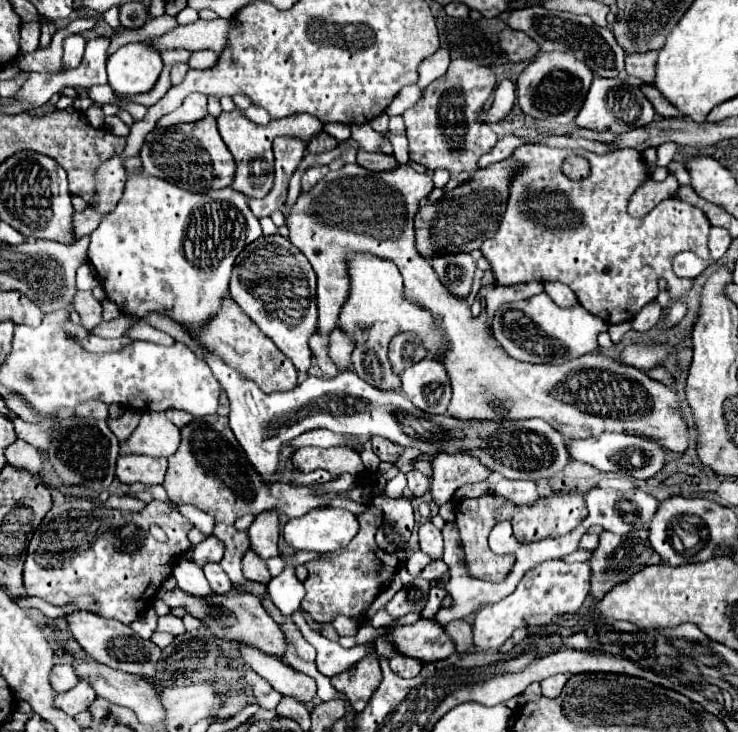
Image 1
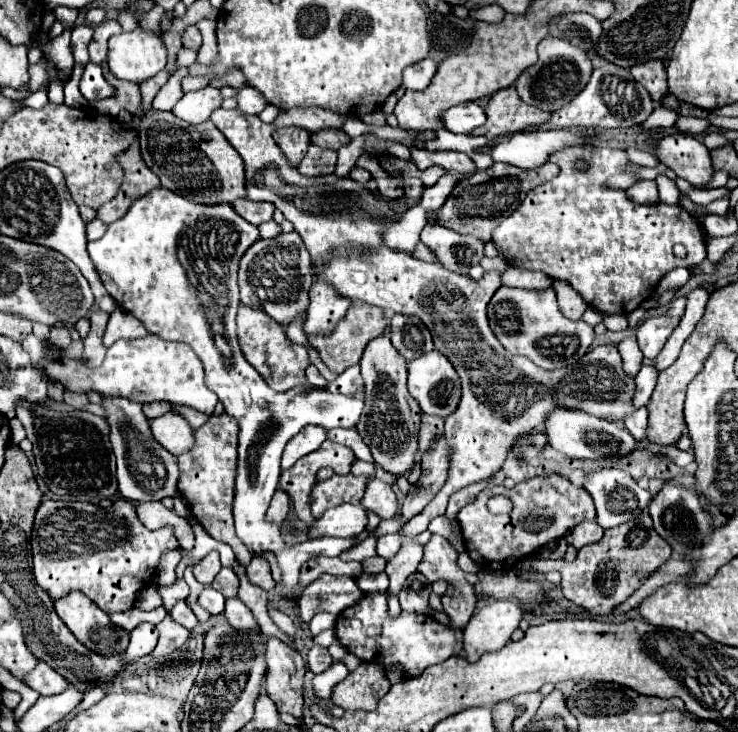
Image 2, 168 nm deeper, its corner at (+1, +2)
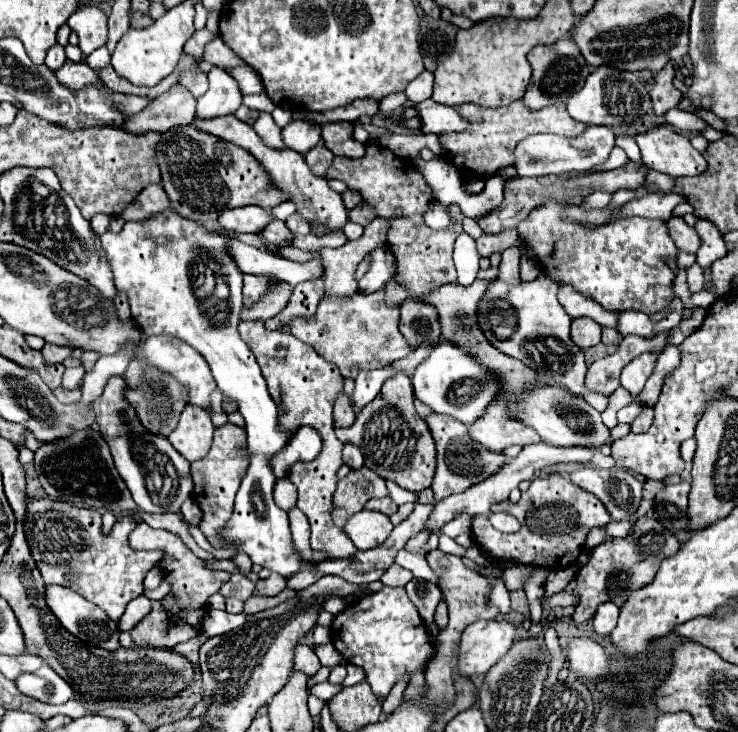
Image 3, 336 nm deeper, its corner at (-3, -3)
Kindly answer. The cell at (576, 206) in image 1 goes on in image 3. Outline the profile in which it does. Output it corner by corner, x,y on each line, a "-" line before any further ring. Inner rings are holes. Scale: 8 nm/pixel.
577,198
571,204
549,200
517,226
521,238
535,252
541,272
549,274
555,282
571,284
609,312
639,310
645,314
657,314
665,310
675,296
675,274
665,264
665,258
677,256
677,246
673,244
665,222
635,216
613,220
597,228
585,228
577,222
565,222
559,218
565,208
579,206
581,202
583,198

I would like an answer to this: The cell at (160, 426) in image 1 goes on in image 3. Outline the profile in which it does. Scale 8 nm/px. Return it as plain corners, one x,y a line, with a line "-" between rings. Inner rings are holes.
189,404
181,414
179,426
171,432
169,442
183,458
195,462
207,456
213,440
213,430
215,428
209,414
203,408

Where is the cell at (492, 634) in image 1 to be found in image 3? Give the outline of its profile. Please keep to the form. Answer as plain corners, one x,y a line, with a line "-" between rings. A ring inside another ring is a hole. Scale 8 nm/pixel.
477,620
469,624
459,642
459,674
481,676
485,674
505,652
515,638
515,624
507,620

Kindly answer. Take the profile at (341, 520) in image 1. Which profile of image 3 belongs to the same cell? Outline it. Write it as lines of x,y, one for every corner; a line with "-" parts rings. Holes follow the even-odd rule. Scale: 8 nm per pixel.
361,510
347,520
345,532
359,550
371,550
381,546
389,538
393,528
395,526
391,524
389,516
381,512

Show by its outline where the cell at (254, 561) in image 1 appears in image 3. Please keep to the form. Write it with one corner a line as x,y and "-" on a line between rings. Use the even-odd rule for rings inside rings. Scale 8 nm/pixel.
271,574
267,580
257,582
259,596
277,596
283,590
285,590
285,578
281,574

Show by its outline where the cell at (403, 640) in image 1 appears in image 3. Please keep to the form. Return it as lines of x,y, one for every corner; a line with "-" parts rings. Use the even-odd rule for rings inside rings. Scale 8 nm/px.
383,586
379,592
365,594
357,602
351,602
333,618
331,638
349,664
365,670
371,690
383,698
401,676
415,674
417,668
427,666
435,654
435,644
405,588

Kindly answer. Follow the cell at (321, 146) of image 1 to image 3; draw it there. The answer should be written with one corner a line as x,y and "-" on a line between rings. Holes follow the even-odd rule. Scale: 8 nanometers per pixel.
335,122
323,126
323,142
335,156
347,158
361,158
365,154
365,144
353,138
353,124
351,122

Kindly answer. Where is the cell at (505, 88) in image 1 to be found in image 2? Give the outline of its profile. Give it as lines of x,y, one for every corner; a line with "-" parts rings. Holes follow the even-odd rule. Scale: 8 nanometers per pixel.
475,101
451,107
451,111
443,113
445,127
453,133
471,133
473,129
481,127
485,119
487,119
485,111

